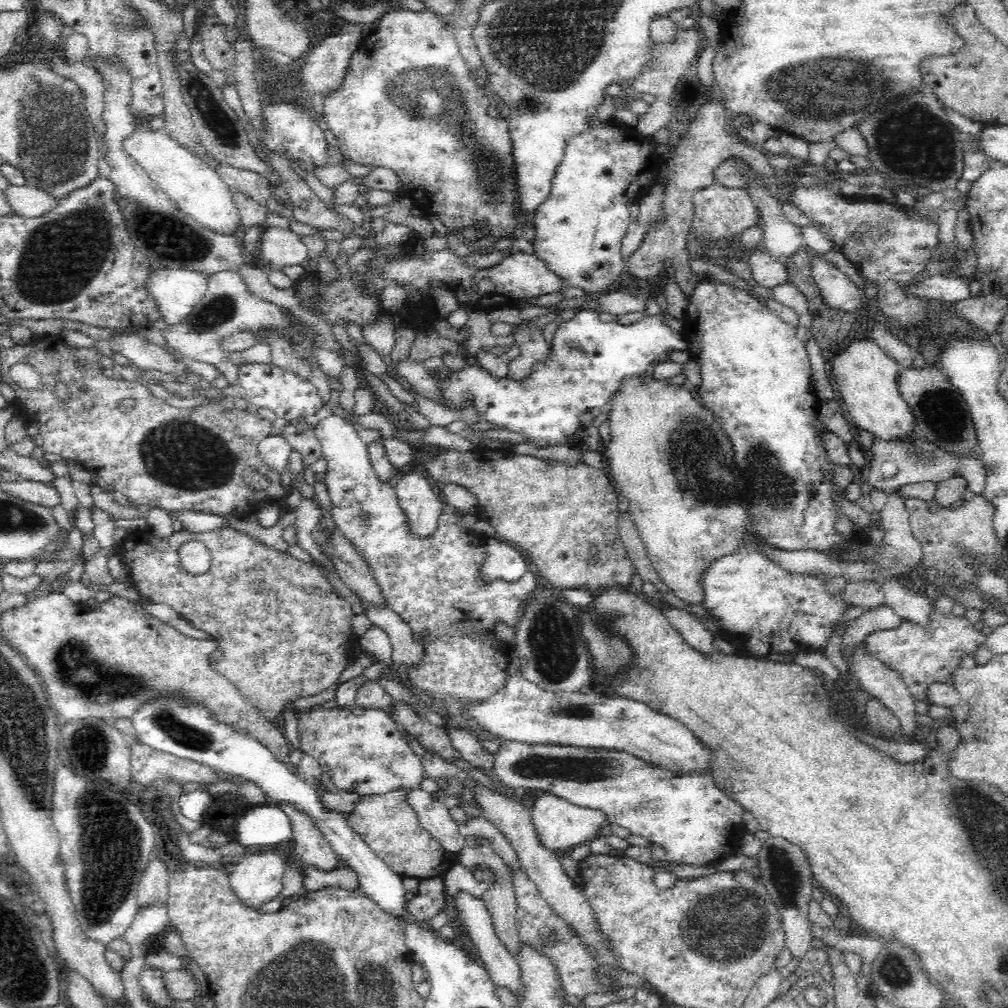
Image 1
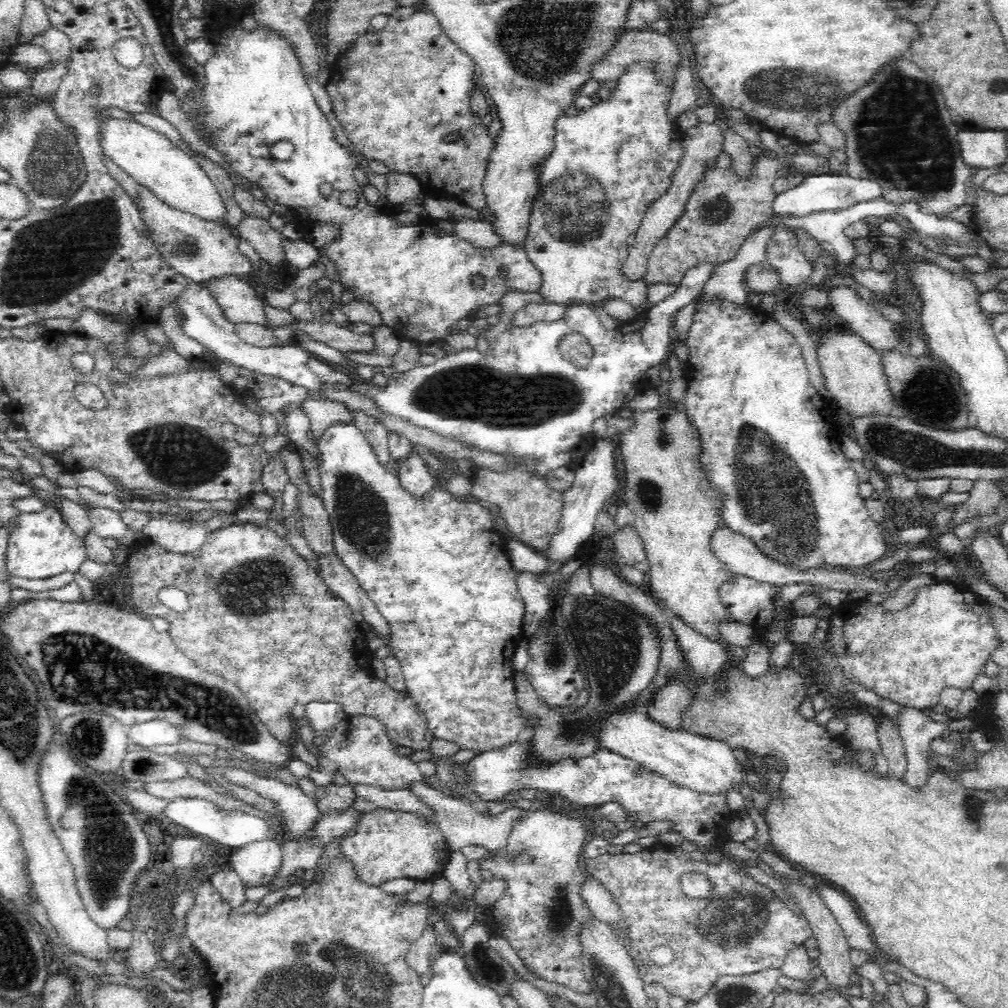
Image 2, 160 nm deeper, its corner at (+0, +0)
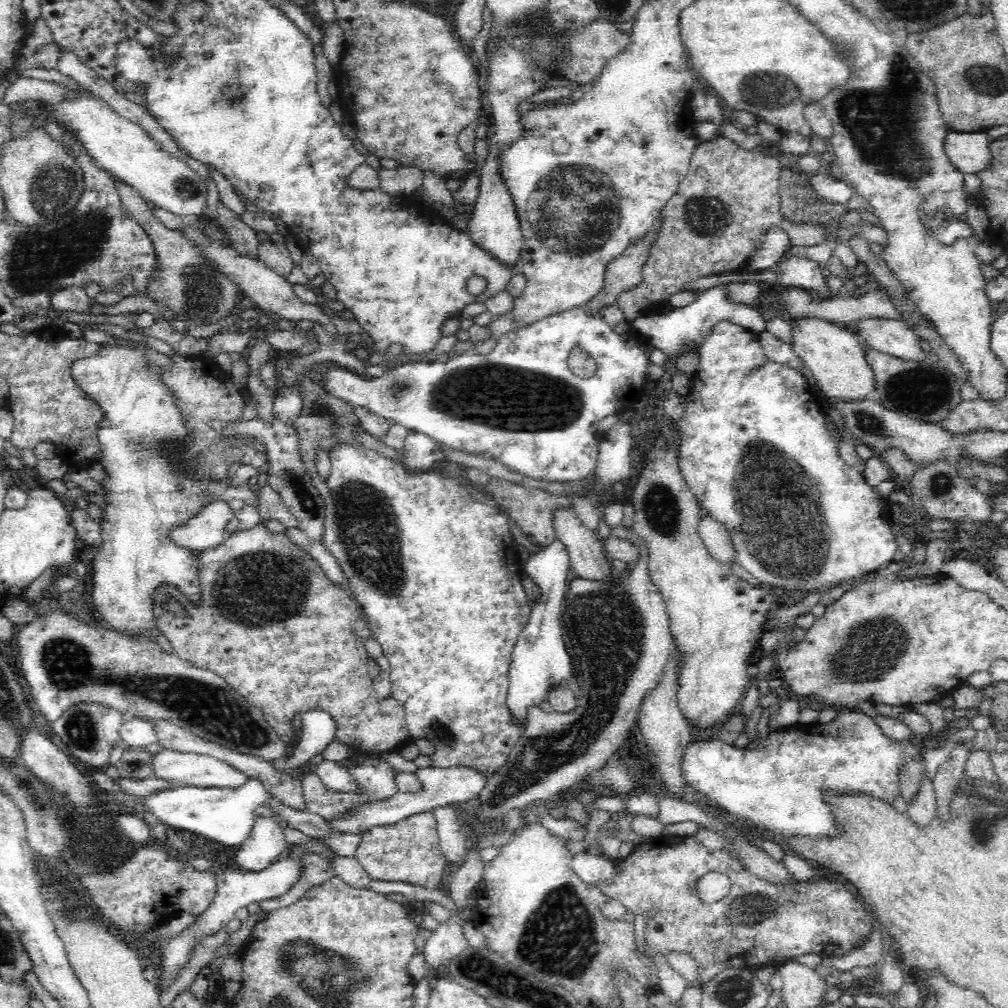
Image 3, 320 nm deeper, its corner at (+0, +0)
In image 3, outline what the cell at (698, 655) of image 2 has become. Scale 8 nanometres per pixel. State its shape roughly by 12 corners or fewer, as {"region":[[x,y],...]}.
{"region":[[677,644],[659,684],[642,702],[638,726],[660,760],[669,796],[690,793],[680,773],[690,721],[678,699],[683,652]]}

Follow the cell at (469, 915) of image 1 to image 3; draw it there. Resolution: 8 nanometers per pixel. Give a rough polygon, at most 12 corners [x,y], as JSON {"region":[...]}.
{"region":[[449,805],[433,811],[442,854],[457,871],[469,838],[457,828]]}

